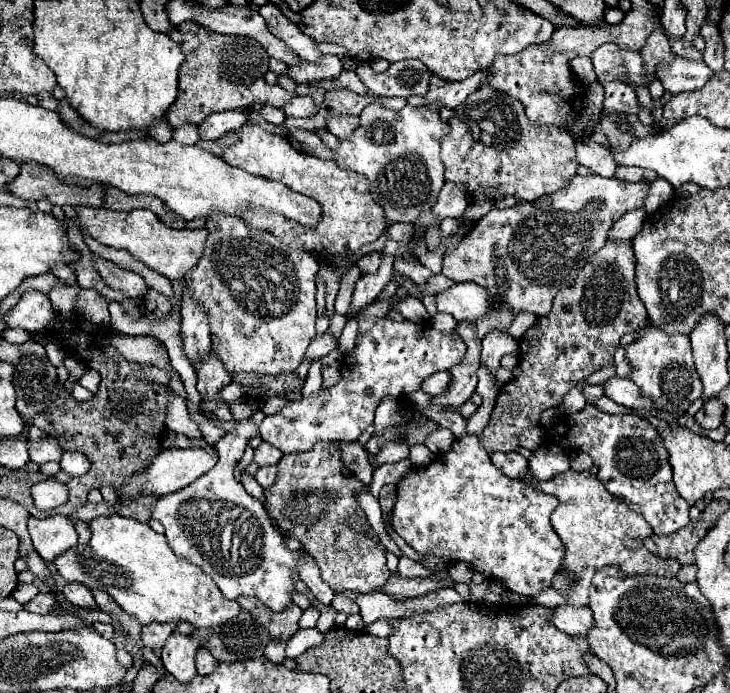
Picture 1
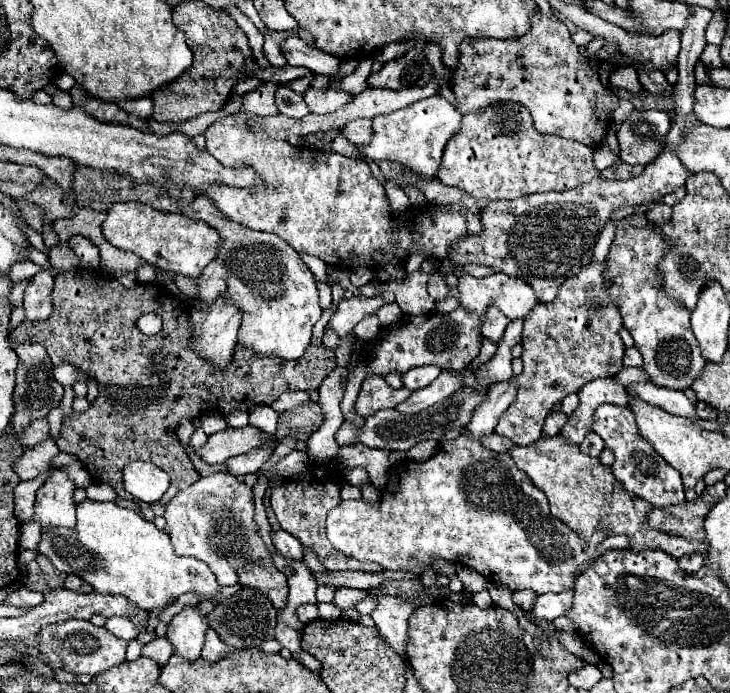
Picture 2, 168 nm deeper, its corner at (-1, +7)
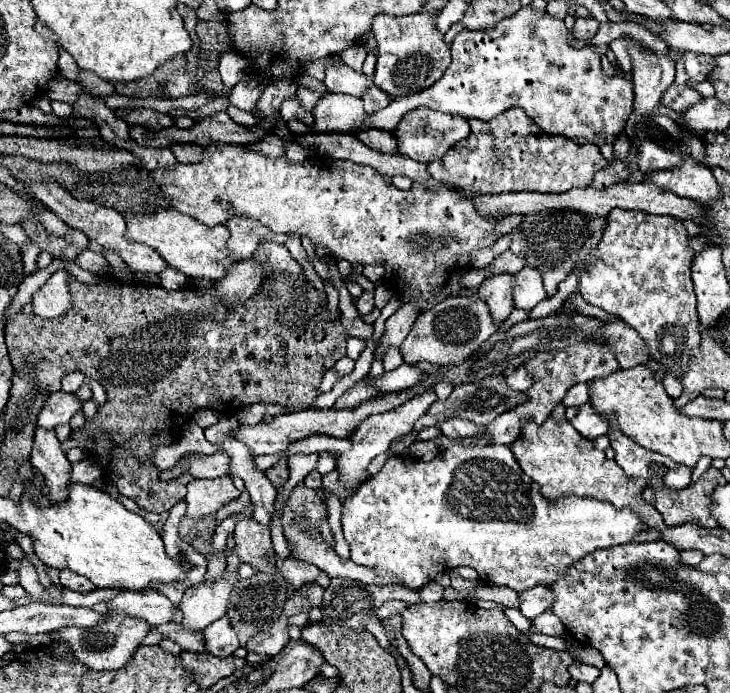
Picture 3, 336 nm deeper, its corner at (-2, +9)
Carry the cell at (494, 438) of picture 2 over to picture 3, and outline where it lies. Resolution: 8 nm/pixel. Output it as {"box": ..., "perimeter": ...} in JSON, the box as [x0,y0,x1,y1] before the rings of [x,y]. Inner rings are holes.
{"box":[439,418,483,438],"perimeter":[[[449,418],[449,420],[441,422],[439,428],[449,438],[473,438],[473,436],[483,434],[483,428],[479,428],[477,424],[473,424],[469,420],[461,420],[461,418]]]}

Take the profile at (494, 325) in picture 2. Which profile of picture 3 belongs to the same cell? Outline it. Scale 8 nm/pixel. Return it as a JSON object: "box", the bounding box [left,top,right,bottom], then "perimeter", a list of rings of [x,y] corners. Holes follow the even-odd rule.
{"box":[477,274,515,322],"perimeter":[[[495,274],[489,276],[481,286],[477,296],[487,302],[491,314],[497,322],[505,322],[515,308],[513,304],[513,274]]]}

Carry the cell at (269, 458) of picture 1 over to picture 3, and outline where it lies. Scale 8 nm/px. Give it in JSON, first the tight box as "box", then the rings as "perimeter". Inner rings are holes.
{"box":[183,452,229,478],"perimeter":[[[215,452],[211,456],[191,454],[189,458],[185,458],[183,472],[191,474],[193,478],[219,478],[227,474],[227,466],[229,466],[229,458],[223,452]]]}

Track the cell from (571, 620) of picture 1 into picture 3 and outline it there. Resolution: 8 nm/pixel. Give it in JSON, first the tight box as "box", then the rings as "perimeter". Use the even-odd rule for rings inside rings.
{"box":[517,586,553,620],"perimeter":[[[533,586],[529,590],[519,592],[519,606],[517,608],[525,618],[533,620],[535,616],[543,614],[551,606],[551,602],[553,602],[553,594],[549,588]]]}

